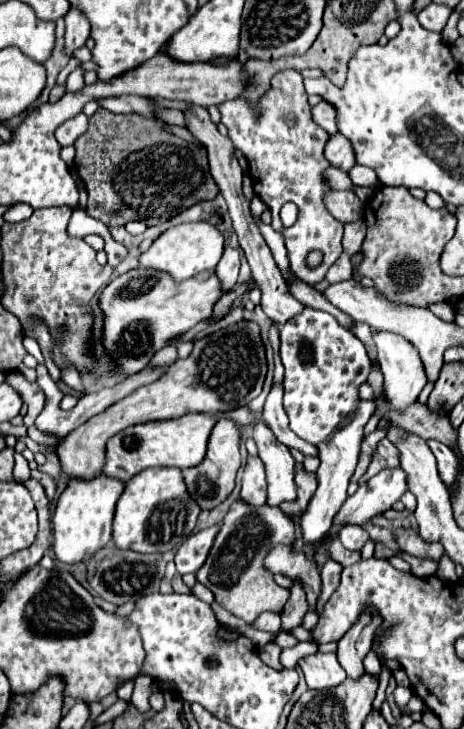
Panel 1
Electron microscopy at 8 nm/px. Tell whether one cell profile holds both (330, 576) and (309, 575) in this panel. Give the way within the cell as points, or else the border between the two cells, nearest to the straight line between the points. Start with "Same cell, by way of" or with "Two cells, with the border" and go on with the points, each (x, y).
Two cells, with the border (314, 609), (315, 606), (317, 606), (317, 600), (321, 591), (321, 578), (319, 570), (320, 568)

